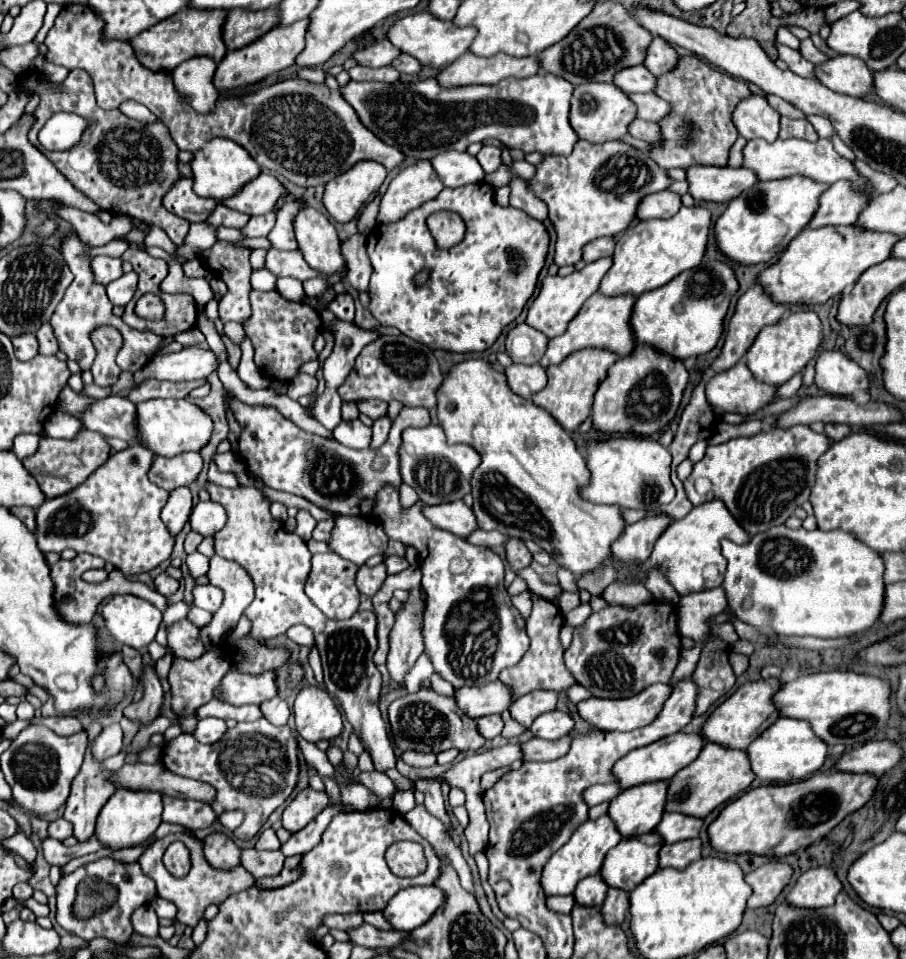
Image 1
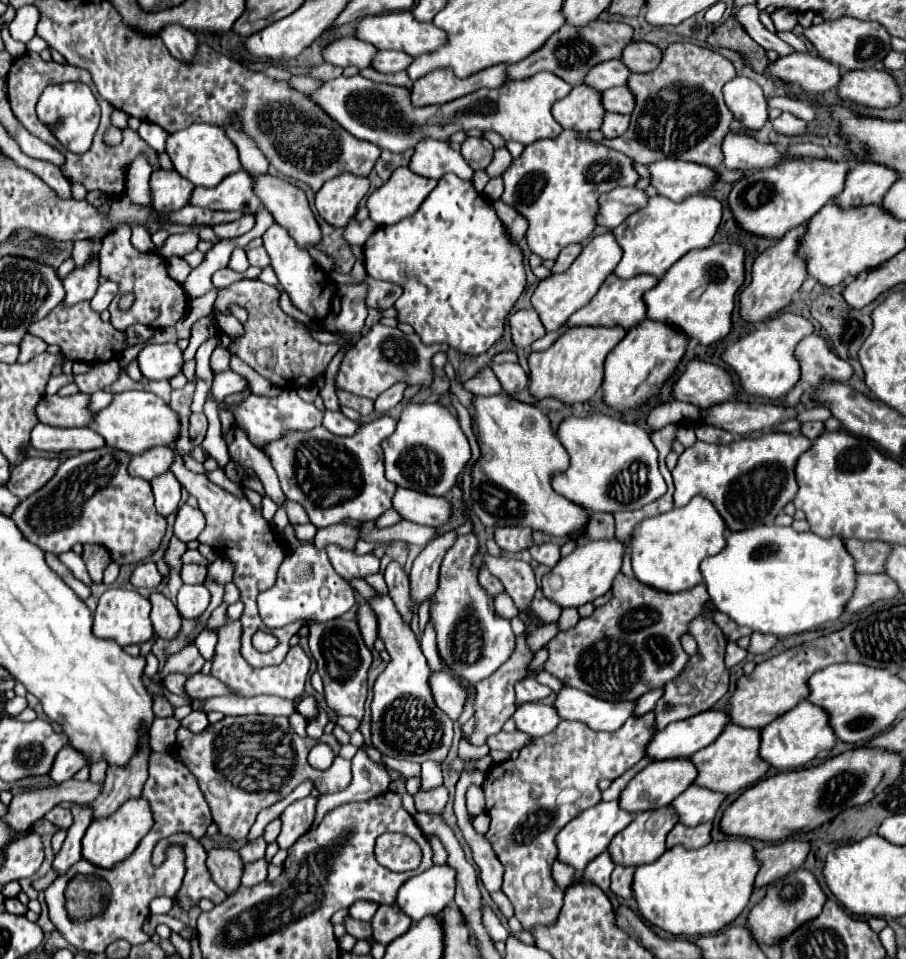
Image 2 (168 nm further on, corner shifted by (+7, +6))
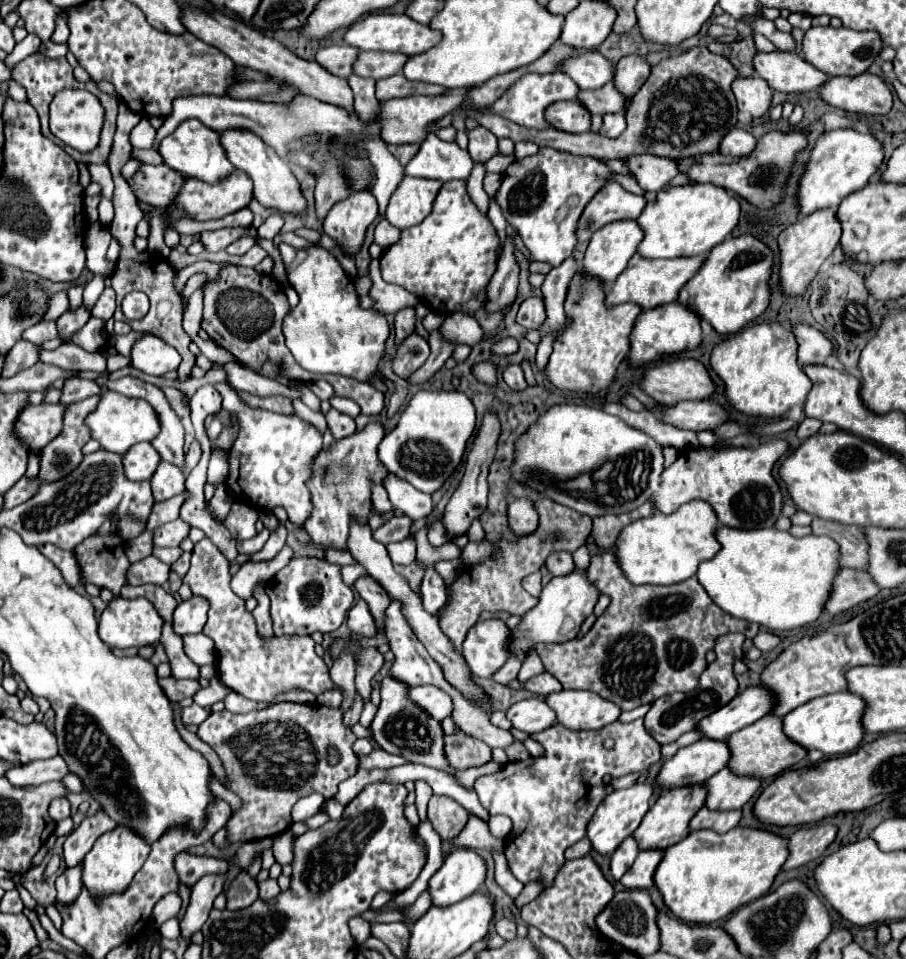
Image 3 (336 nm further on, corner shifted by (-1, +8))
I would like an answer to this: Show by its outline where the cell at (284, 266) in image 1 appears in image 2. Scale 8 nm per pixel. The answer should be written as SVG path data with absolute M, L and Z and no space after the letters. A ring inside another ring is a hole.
M263 246L255 248L255 250L249 250L247 258L249 258L251 266L259 266L259 268L267 268L269 262L271 262L271 258L269 258L269 254L267 254L267 250Z

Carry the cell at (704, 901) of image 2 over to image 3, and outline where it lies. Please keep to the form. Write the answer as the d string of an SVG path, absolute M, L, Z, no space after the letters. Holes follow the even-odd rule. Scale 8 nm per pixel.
M737 826L723 834L693 830L687 838L667 848L665 860L655 872L655 884L679 920L711 924L767 894L787 856L787 838L761 828Z

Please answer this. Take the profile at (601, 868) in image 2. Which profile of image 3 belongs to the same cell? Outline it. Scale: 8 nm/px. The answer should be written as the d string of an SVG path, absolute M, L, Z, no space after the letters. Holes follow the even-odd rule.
M629 836L629 840L625 840L611 856L611 874L615 880L621 880L621 876L631 868L631 864L635 862L639 854L639 846L637 840L633 836Z

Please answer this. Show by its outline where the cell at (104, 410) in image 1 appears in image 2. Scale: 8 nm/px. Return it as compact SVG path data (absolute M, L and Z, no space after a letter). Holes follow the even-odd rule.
M75 394L75 396L45 396L37 406L39 422L51 426L89 426L95 418L95 412L89 410L91 396Z

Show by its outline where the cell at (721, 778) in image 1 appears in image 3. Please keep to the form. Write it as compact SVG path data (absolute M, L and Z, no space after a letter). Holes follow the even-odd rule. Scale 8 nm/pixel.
M767 714L761 720L757 720L755 724L747 726L739 732L733 732L727 738L727 744L731 746L729 768L737 774L751 774L751 776L759 776L759 778L777 776L807 756L807 750L803 746L795 744L793 740L789 740L785 736L783 720L781 720L781 716L775 716L775 714Z

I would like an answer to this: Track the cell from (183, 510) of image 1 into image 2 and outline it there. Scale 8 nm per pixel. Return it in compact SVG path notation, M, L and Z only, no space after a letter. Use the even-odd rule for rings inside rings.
M169 472L169 474L161 474L161 478L155 478L151 482L153 486L153 494L155 494L155 508L161 516L169 516L173 512L177 512L179 502L181 502L181 484L179 480Z

